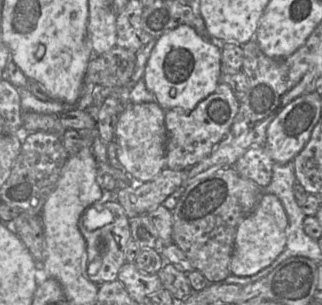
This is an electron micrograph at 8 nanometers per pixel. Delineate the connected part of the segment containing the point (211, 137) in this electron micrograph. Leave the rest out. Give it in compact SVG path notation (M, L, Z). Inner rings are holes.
M219 82L216 90L191 111L166 110L166 168L186 170L208 156L228 134L238 110L239 99L224 82Z

